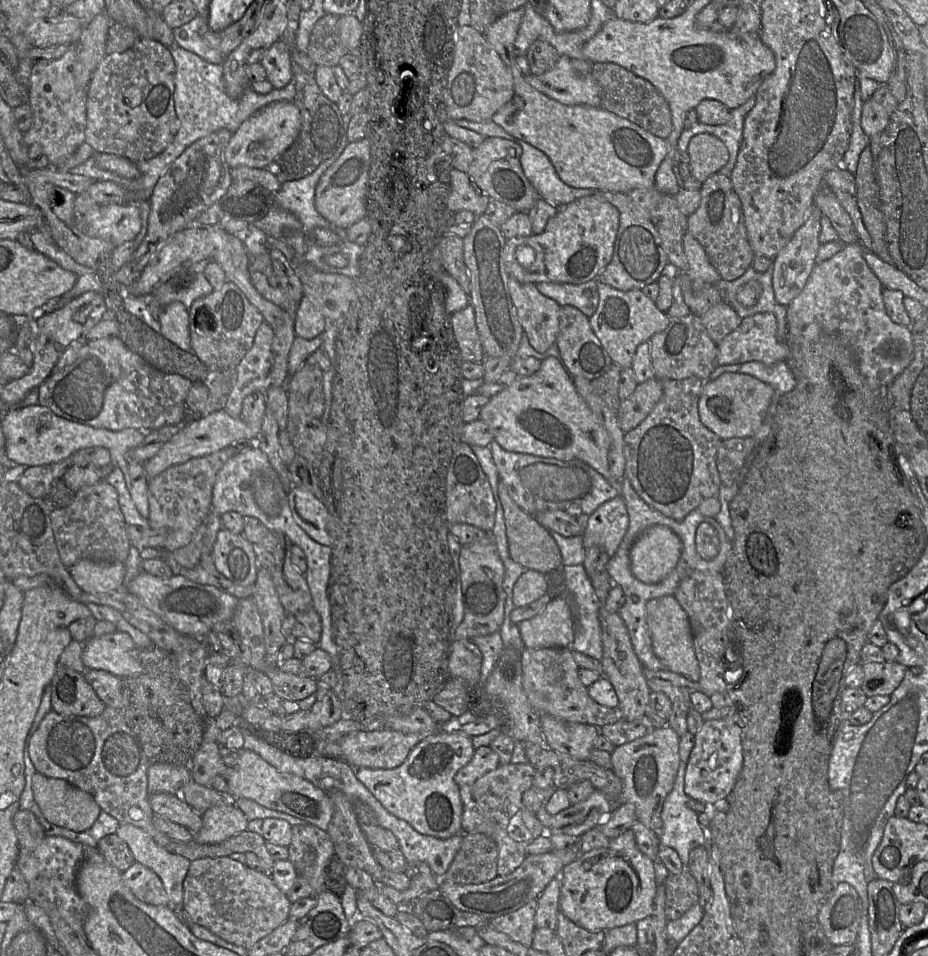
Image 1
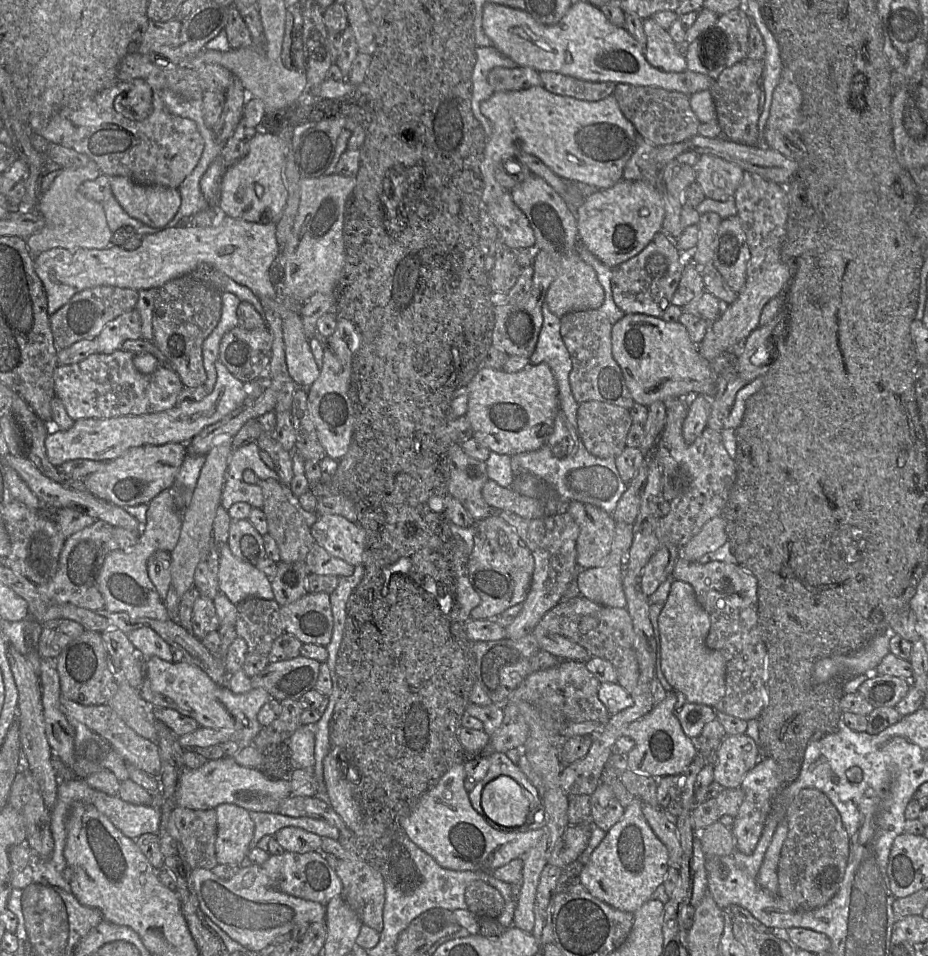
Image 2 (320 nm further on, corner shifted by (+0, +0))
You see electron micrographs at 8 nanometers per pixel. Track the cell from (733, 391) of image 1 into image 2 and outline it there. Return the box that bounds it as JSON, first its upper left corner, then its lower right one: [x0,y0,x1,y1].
[611,314,717,407]

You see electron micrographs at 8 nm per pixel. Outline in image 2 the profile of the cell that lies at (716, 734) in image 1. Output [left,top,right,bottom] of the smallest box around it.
[714,734,760,789]

